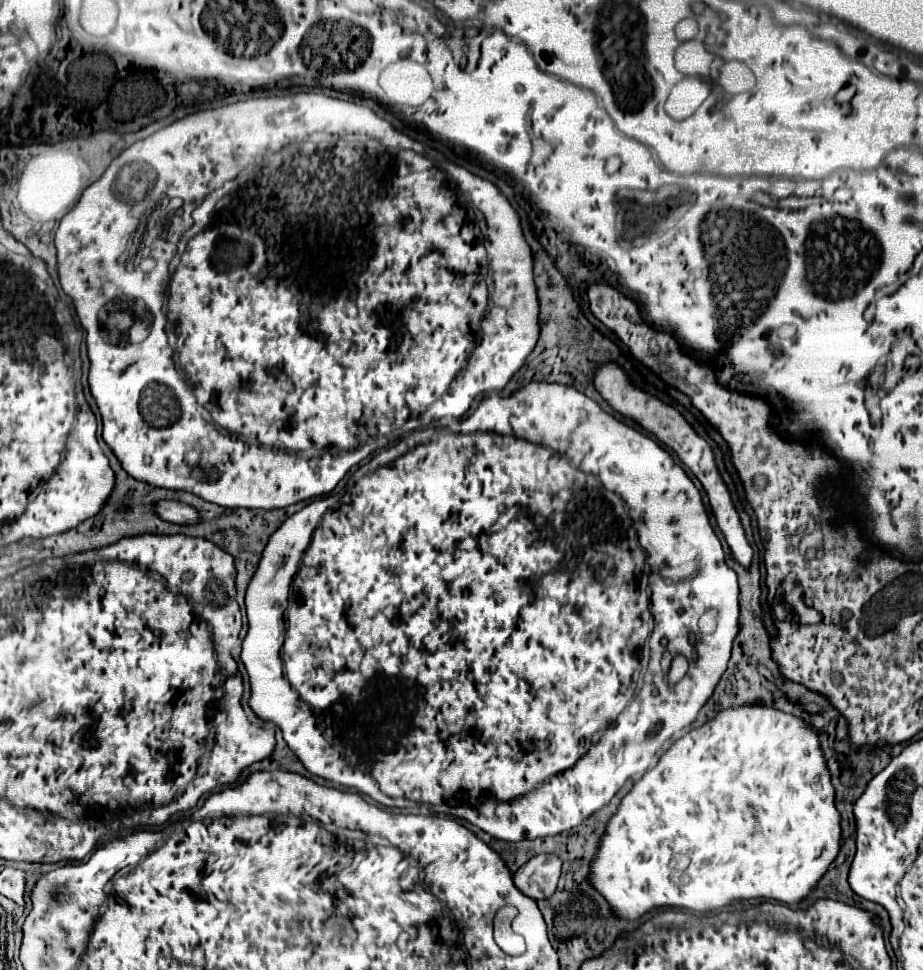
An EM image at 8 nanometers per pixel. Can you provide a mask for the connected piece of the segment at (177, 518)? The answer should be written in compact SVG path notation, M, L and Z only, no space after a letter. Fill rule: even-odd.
M163 500L157 504L157 514L167 520L167 522L175 522L175 524L197 524L199 520L199 512L183 502L169 502Z

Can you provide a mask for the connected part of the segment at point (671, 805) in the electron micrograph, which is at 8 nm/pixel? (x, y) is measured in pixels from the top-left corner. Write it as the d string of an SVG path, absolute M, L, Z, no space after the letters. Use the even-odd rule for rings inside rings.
M741 706L741 708L723 710L713 720L705 722L701 728L692 729L691 724L679 734L675 734L675 738L671 738L657 752L656 755L660 756L659 764L651 766L643 776L635 778L631 792L621 800L617 814L607 824L607 832L601 840L597 858L591 864L591 874L589 874L591 884L607 898L613 912L619 918L627 918L627 920L637 920L651 908L659 908L659 906L679 906L679 908L703 912L703 910L721 908L725 904L731 904L733 900L751 900L751 898L797 904L817 886L819 878L827 872L829 864L835 860L839 852L839 838L841 838L841 826L839 826L841 818L837 808L833 806L835 792L831 786L831 776L827 772L823 752L819 750L817 734L801 718L783 714L767 706Z

